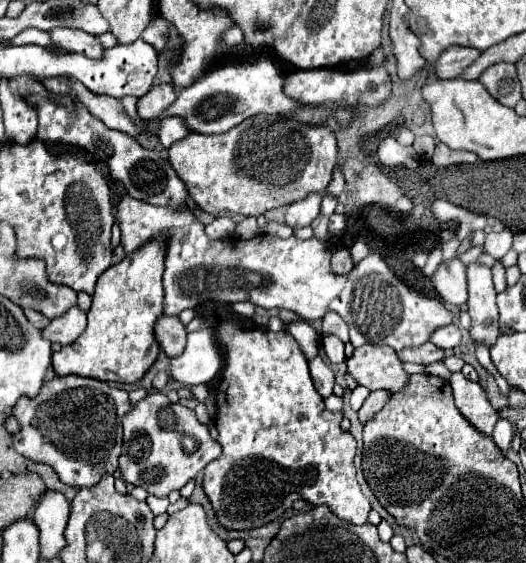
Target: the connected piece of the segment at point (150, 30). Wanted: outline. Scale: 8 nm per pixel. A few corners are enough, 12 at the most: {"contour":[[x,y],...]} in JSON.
{"contour":[[155,17],[141,35],[157,53],[167,49],[169,23]]}

